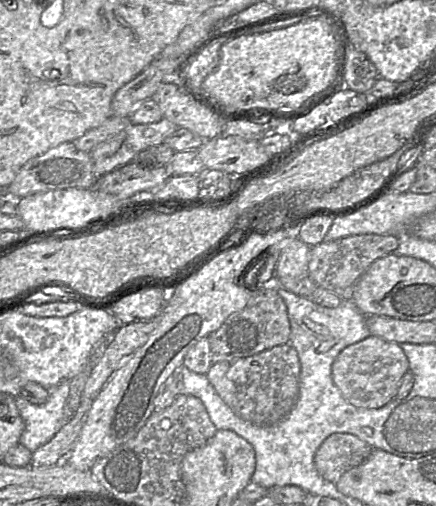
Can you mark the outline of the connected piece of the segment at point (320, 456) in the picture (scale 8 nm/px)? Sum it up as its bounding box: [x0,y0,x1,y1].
[314,433,372,484]

